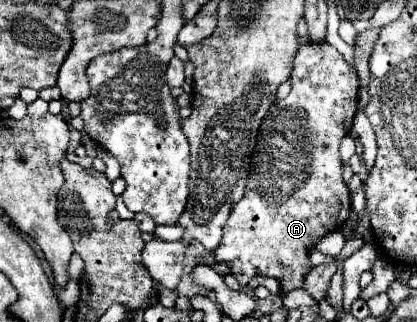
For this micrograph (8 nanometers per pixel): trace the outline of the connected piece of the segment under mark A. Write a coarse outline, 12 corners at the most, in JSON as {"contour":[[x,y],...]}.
{"contour":[[302,43],[216,263],[304,285],[350,217],[358,75]]}

